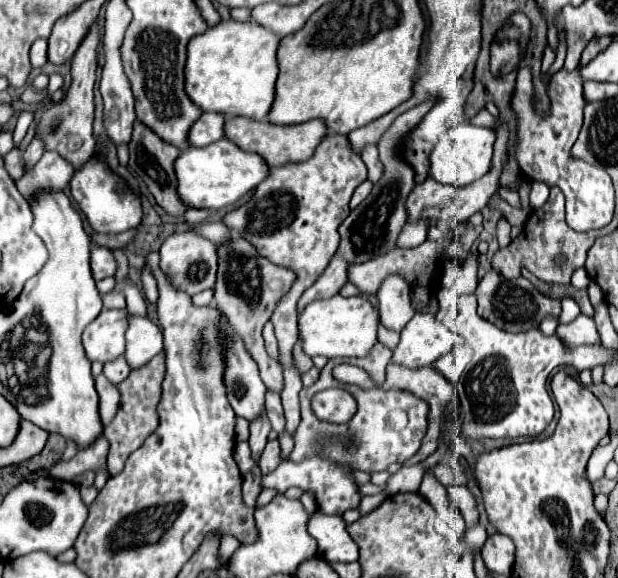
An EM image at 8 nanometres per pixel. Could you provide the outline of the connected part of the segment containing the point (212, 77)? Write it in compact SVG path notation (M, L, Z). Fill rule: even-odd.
M220 21L206 33L192 37L184 69L184 89L196 107L228 117L264 121L276 91L278 37L252 21Z

